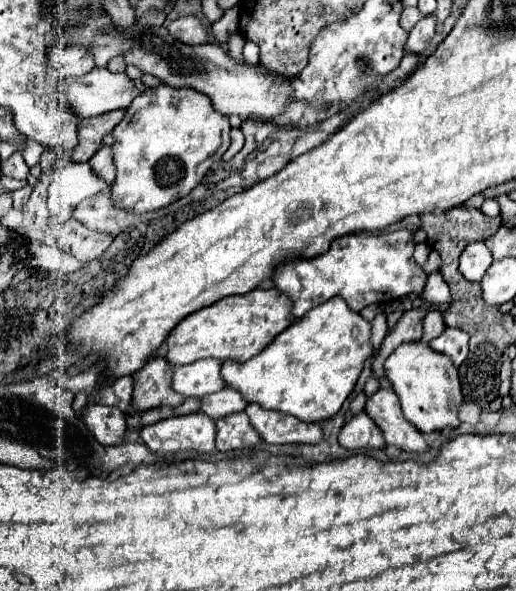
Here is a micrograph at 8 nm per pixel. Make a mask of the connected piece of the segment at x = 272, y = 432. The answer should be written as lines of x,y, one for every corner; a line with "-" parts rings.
254,403
246,405
244,411
250,417
252,427
270,445
288,445
288,443
316,445
318,441
322,441
322,429
318,423
304,423
280,411
266,411

